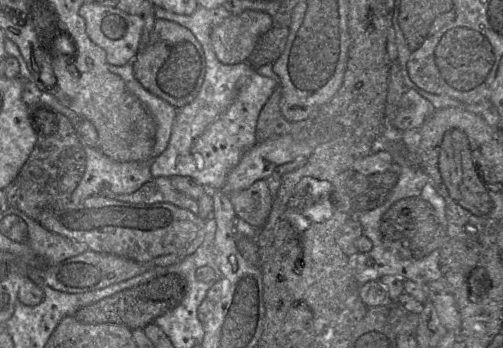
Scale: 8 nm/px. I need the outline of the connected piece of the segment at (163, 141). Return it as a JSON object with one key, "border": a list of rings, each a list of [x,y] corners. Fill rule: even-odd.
{"border":[[[132,62],[119,66],[109,64],[109,69],[122,78],[127,90],[139,99],[154,118],[156,132],[153,158],[160,155],[169,144],[177,109],[167,101],[152,94],[137,80]]]}

